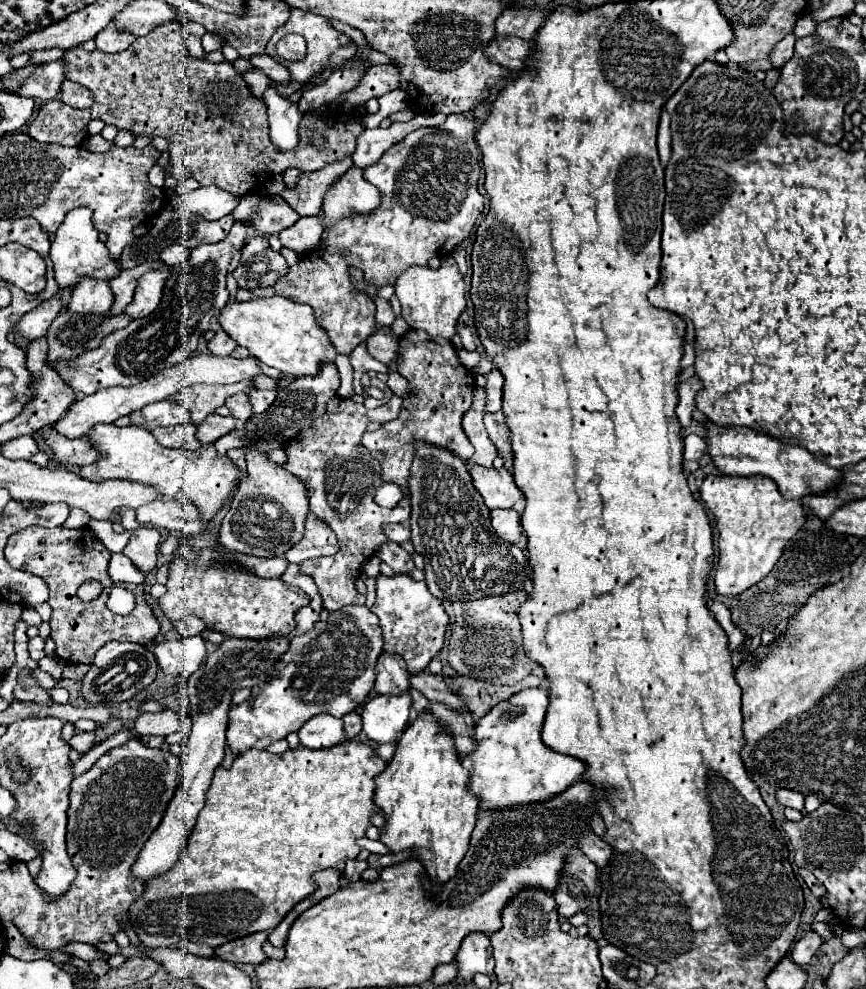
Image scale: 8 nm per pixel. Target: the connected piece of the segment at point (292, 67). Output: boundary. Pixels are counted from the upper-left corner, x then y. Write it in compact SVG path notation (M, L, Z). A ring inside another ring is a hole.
M291 9L291 17L289 17L289 21L287 21L281 29L277 29L277 33L269 39L269 43L267 43L267 51L265 51L269 57L273 57L273 59L279 61L281 65L285 65L285 67L289 69L291 77L293 77L293 81L291 81L287 87L285 87L285 85L277 85L277 91L279 91L281 95L289 97L289 95L295 93L297 89L301 89L313 73L321 71L321 67L329 61L331 53L333 53L335 49L343 47L345 43L349 43L349 37L343 35L343 33L339 33L337 29L333 29L333 27L329 25L329 19L325 19L325 17L317 17L317 15L313 15L313 13L305 13L303 9ZM287 33L299 33L299 35L307 41L307 55L305 55L303 61L287 61L287 59L281 59L281 57L277 55L275 45L277 45L277 41L279 41L281 37L285 37Z

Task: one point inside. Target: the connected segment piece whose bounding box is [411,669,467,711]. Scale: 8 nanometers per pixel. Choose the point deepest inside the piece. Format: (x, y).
(432, 686)

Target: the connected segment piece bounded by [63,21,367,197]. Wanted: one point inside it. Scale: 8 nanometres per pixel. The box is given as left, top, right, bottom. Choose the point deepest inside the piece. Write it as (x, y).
(217, 130)

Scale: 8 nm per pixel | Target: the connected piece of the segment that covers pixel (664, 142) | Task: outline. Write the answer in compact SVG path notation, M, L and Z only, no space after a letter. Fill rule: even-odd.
M663 107L663 111L661 111L661 121L659 121L659 133L657 133L659 161L661 161L661 165L663 165L663 167L667 167L667 161L669 161L669 157L671 157L671 131L669 131L669 123L671 123L671 117L669 117L669 113L667 113L667 111L665 111L665 107Z

